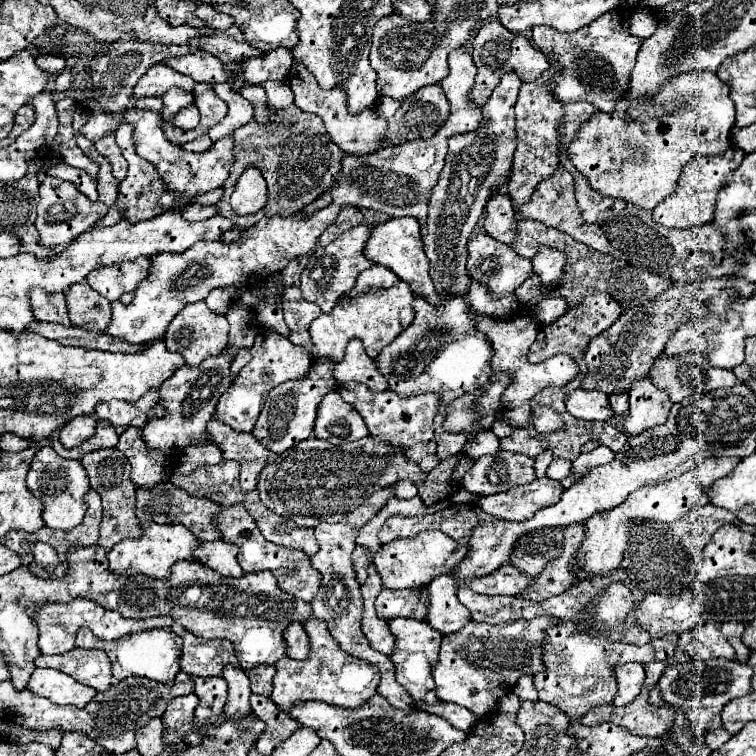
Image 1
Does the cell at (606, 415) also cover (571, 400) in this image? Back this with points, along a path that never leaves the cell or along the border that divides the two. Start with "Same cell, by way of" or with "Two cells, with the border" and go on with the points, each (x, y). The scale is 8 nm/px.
Same cell, by way of (589, 410)

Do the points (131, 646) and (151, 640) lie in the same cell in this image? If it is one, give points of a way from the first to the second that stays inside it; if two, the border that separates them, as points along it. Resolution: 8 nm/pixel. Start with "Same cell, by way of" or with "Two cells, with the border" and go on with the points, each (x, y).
Same cell, by way of (141, 648)

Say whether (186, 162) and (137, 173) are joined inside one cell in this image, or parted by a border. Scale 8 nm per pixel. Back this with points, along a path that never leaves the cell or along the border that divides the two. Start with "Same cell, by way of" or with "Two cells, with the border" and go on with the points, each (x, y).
Two cells, with the border (133, 124), (136, 151), (140, 154), (140, 157), (155, 165), (161, 180), (164, 180), (165, 188)

